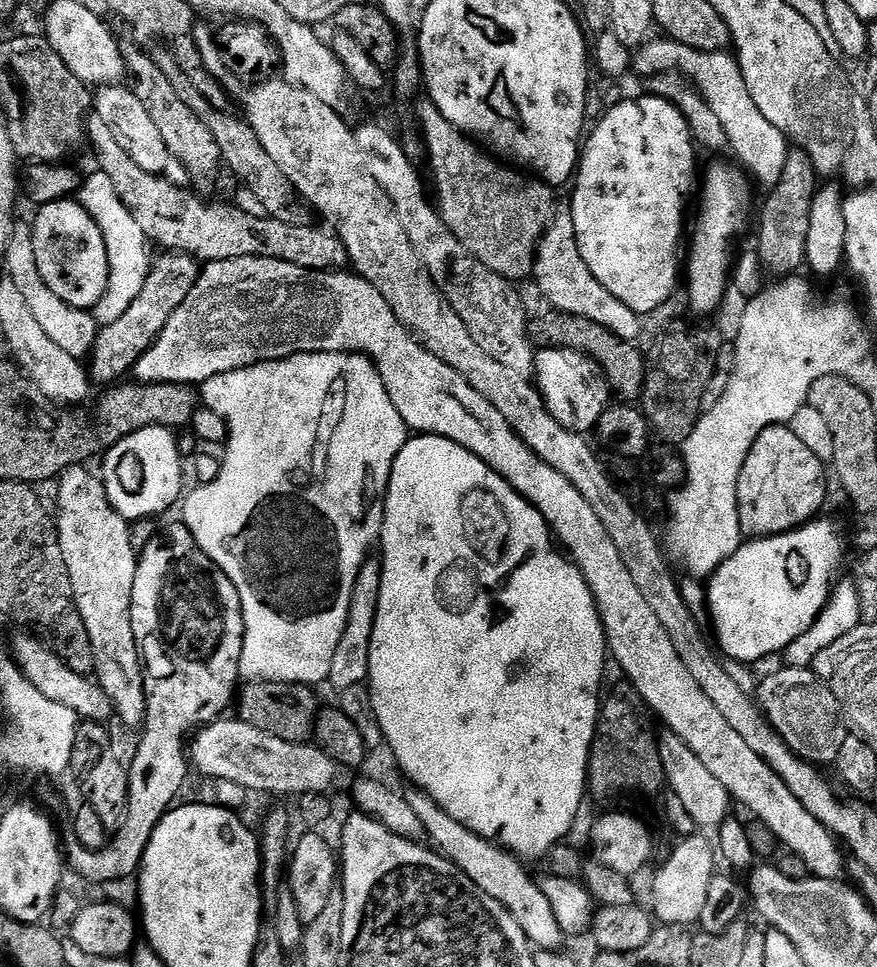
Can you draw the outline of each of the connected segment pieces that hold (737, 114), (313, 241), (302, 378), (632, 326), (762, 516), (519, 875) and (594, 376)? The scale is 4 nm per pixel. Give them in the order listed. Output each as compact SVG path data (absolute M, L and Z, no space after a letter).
M649 38L635 49L630 61L631 71L636 71L640 76L648 76L647 78L657 74L679 74L683 77L708 103L714 118L722 122L728 148L736 155L735 163L749 177L752 175L764 190L775 188L786 170L790 144L777 128L766 122L762 110L754 106L754 98L750 98L750 92L746 90L746 82L742 78L740 67L736 65L735 57L729 53L727 56L724 50L705 50L671 38L659 39Z
M89 115L87 139L90 141L90 148L92 144L97 158L100 159L99 171L106 173L110 182L114 182L114 190L120 195L124 205L136 215L137 220L153 220L156 223L152 232L150 228L151 239L165 244L165 249L187 252L200 262L261 256L315 272L335 272L349 267L346 246L331 231L323 232L317 226L294 226L274 220L267 214L255 216L252 212L243 212L242 209L231 208L228 204L216 204L211 208L200 201L203 199L195 191L183 192L178 185L164 180L168 178L142 170L117 143L116 136L98 115Z
M303 352L297 356L287 356L284 360L267 360L261 364L254 365L253 368L243 368L242 370L234 370L226 374L218 374L214 378L210 378L205 384L199 385L199 395L202 397L203 407L214 410L223 416L228 424L228 439L226 447L223 449L224 461L220 464L220 473L213 478L209 484L204 484L201 488L196 488L192 493L185 495L182 500L182 508L184 504L184 524L189 536L196 544L196 547L205 552L222 570L222 574L226 576L234 586L234 590L240 599L240 609L244 615L244 645L242 646L242 654L240 655L240 675L248 682L263 682L273 680L274 682L282 682L283 684L307 684L309 686L317 686L316 684L324 684L328 679L328 671L330 670L330 662L334 656L334 650L342 634L344 627L348 621L348 607L350 606L350 598L352 590L356 585L356 578L369 559L368 547L373 547L374 541L378 536L378 520L374 515L372 517L372 496L368 491L376 484L376 476L383 477L389 471L394 462L397 453L400 452L404 443L410 439L410 429L402 422L402 414L398 414L398 410L394 410L394 402L390 398L390 394L386 394L386 386L382 382L382 378L378 374L376 365L363 354L351 352Z
M549 227L540 247L536 249L534 281L536 280L537 286L540 287L541 294L552 303L549 305L558 312L590 318L590 322L606 326L606 330L618 334L618 338L639 341L641 313L618 302L618 298L614 298L614 294L610 294L610 290L606 290L606 286L602 286L598 278L594 278L594 274L590 274L586 262L582 262L582 254L578 250L576 235L572 233L571 227L556 227Z
M771 424L770 427L762 430L738 474L736 501L741 533L748 538L780 536L802 524L807 524L819 513L816 511L824 504L824 468L826 468L825 461L819 460L814 450L809 450L798 439L798 434L792 432L791 427Z
M412 790L407 793L407 798L414 814L418 814L427 837L432 838L431 843L452 863L457 864L460 871L466 874L466 878L470 878L470 882L474 882L474 886L478 886L478 890L484 893L489 901L497 900L516 919L517 926L534 943L540 944L536 946L551 945L548 943L552 940L552 929L553 932L559 931L560 922L546 898L543 887L532 881L531 874L520 865L523 863L507 848L484 839L479 833L455 820L426 793Z
M541 348L536 354L534 384L550 414L566 430L588 434L597 427L610 407L610 389L604 371L586 354L565 348Z

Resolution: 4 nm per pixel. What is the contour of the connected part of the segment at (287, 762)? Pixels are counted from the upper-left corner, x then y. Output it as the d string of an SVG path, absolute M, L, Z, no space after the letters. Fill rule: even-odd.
M228 719L206 724L191 737L190 760L195 771L197 768L216 780L229 780L229 785L249 787L276 796L299 798L307 792L331 793L342 768L315 743L282 742L282 738L274 738L274 734L266 734L242 719Z

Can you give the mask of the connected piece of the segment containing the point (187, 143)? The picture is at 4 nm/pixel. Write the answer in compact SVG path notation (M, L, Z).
M127 43L123 45L122 51L127 75L136 79L134 85L136 97L140 99L142 106L146 106L146 114L150 114L150 122L158 126L158 134L162 134L162 142L166 144L169 157L175 163L177 160L188 171L189 178L196 183L194 188L197 193L205 194L204 192L214 191L221 165L219 152L210 130L198 119L194 110L190 110L190 106L186 106L182 98L178 98L174 86L170 86L170 78L162 74L162 70L151 55L143 56L134 45Z

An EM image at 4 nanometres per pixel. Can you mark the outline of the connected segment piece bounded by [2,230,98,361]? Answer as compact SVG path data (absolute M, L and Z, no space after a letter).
M16 231L8 244L8 251L3 253L2 260L8 267L5 268L7 276L14 282L14 286L18 286L22 298L26 298L26 306L30 306L30 314L34 314L38 326L42 326L42 334L46 334L46 338L50 342L54 342L54 346L58 346L58 350L62 350L63 353L72 356L75 360L83 361L96 344L98 333L96 317L91 311L72 308L66 302L62 302L42 282L42 276L38 274L38 266L34 258L31 231Z

